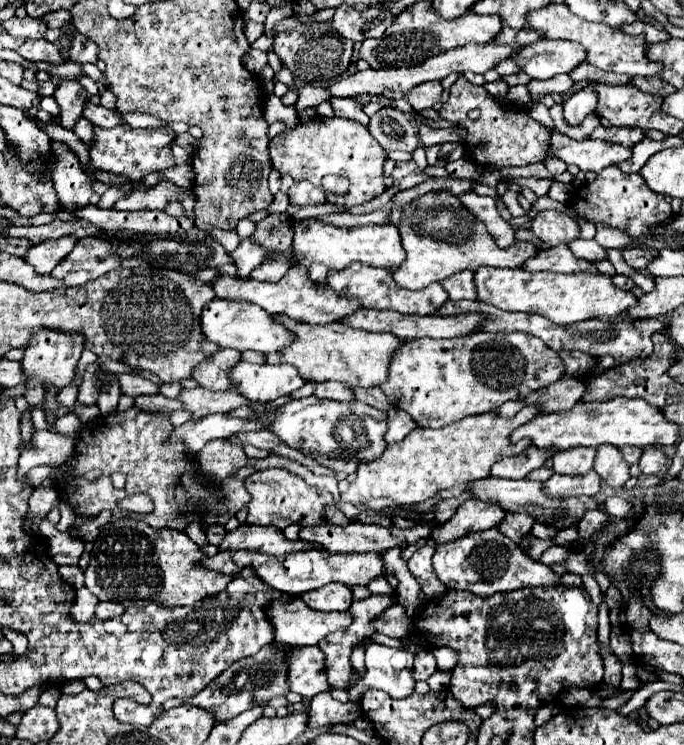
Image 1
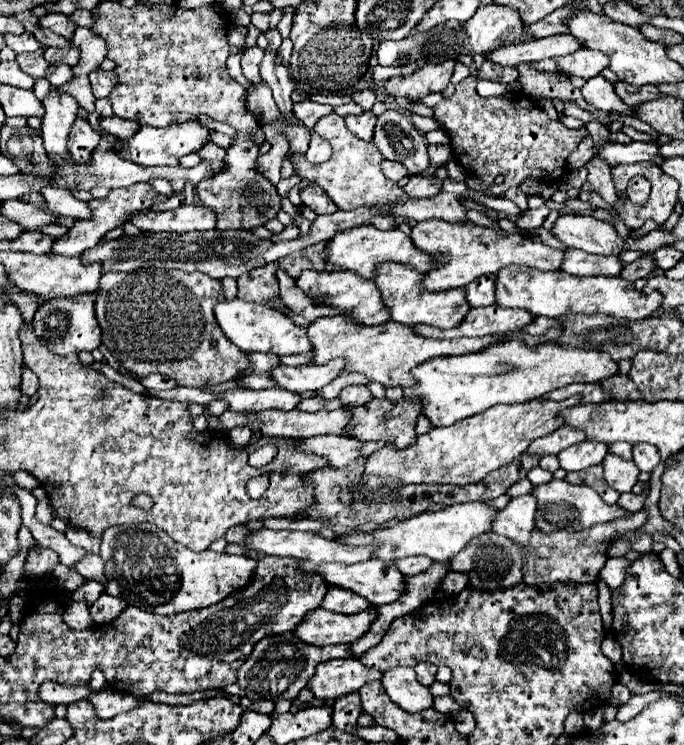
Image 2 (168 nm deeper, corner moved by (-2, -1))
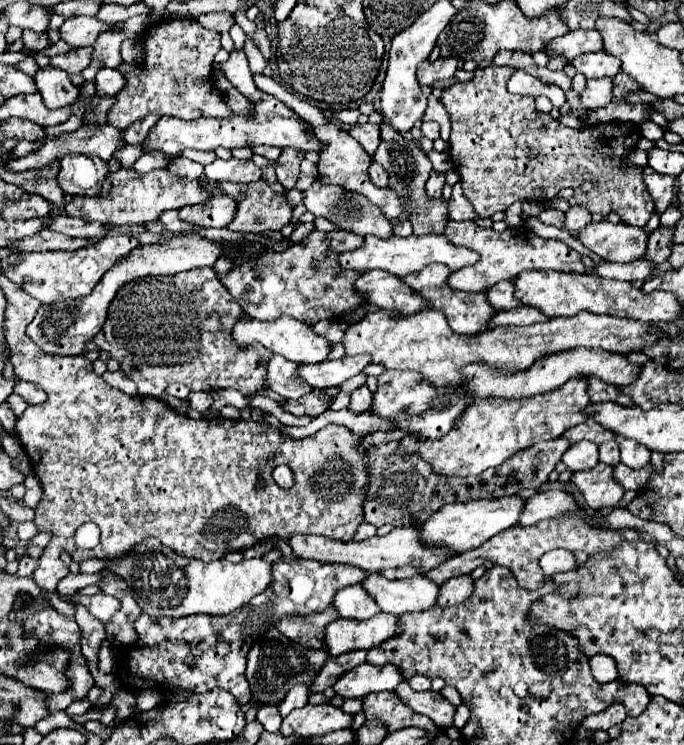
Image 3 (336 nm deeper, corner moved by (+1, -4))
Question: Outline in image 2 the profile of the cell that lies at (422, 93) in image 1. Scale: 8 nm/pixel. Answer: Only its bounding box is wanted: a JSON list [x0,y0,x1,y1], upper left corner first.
[385,60,455,102]

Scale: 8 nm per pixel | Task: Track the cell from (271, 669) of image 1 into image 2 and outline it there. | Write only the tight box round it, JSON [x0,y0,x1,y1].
[237,632,351,700]

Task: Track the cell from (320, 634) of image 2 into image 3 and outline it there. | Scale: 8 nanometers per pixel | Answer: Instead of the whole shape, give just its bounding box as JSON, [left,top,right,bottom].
[326,613,400,657]

